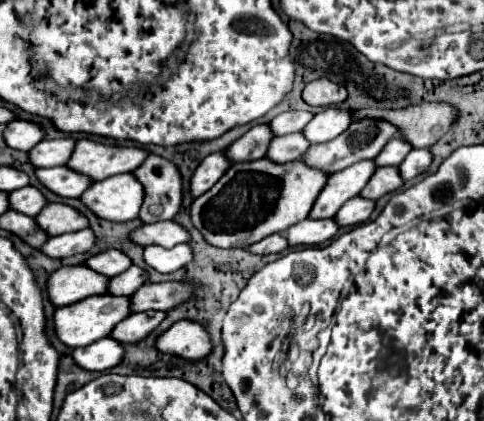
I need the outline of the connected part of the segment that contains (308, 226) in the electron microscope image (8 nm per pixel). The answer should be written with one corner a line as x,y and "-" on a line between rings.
305,219
301,223
295,223
293,227
289,227
289,231
285,231
285,239
289,243
289,247
295,245
321,245
327,239
331,239
337,233
337,223
333,219

